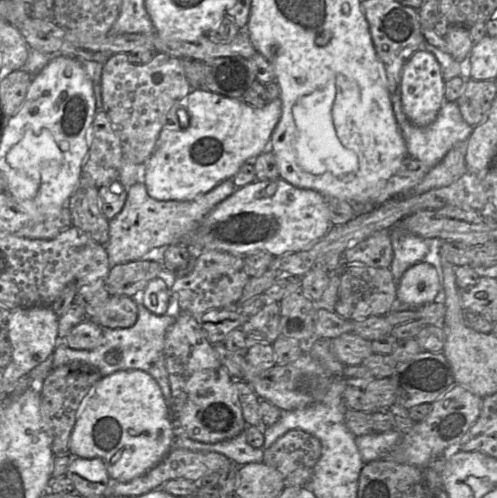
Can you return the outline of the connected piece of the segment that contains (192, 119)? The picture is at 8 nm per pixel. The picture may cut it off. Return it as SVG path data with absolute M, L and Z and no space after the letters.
M193 89L169 110L155 148L144 163L144 185L148 195L157 201L189 201L203 195L226 179L232 179L250 158L263 153L271 139L282 110L281 100L270 100L262 108L254 108L242 99L229 98L205 89Z

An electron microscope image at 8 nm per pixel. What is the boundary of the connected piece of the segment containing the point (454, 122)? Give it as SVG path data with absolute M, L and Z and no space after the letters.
M399 88L390 98L393 101L395 119L405 141L408 156L421 161L428 169L437 165L455 144L466 141L472 132L473 127L463 119L456 102L444 101L436 119L431 124L421 127L412 124L403 113Z

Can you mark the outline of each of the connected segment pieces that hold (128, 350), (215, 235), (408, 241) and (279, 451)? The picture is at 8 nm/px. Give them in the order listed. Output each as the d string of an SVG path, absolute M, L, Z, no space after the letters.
M137 292L132 296L138 309L138 318L134 325L128 328L102 328L102 343L92 350L73 349L66 344L56 346L52 354L53 368L81 361L97 367L102 376L108 376L120 370L137 369L145 371L159 384L171 413L172 391L165 361L164 343L166 332L176 318L166 314L155 315L151 313L142 305L142 297L143 292Z
M281 178L255 181L223 200L203 222L187 237L184 243L190 257L198 258L205 250L219 250L236 256L246 256L258 251L269 252L274 257L307 250L331 228L327 198L321 193L297 188Z
M400 223L390 230L394 257L389 267L396 283L413 265L423 262L432 249L433 239L404 231Z
M291 430L276 440L268 449L264 449L263 462L279 471L285 479L300 468L312 468L321 457L320 440L302 430Z

